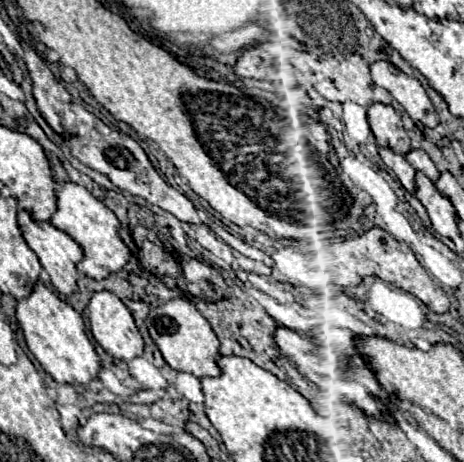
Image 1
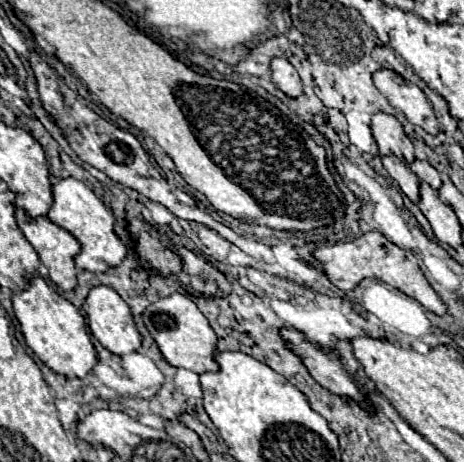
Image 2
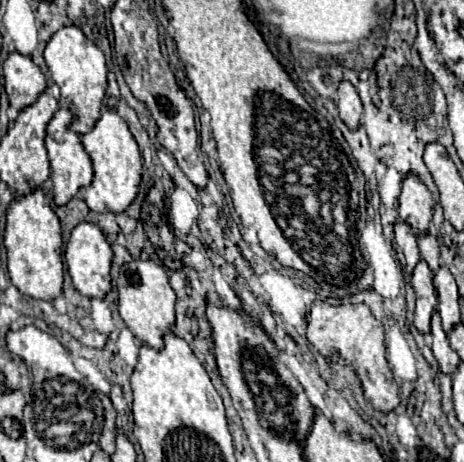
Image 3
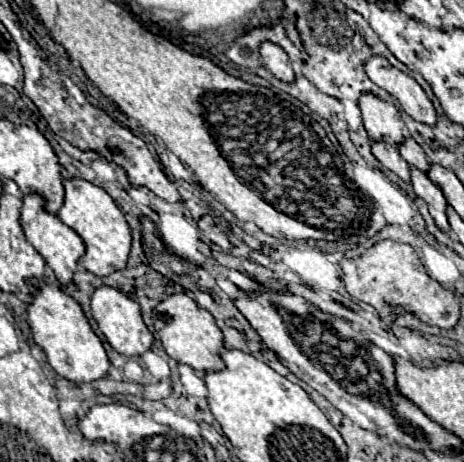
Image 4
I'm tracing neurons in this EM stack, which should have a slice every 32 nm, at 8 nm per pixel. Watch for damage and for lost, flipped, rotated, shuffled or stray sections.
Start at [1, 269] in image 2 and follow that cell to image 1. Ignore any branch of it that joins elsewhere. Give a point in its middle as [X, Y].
[12, 266]

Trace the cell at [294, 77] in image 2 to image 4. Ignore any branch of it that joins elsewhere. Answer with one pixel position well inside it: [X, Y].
[275, 57]

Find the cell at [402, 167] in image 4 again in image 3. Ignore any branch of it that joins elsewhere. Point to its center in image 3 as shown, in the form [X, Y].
[406, 239]

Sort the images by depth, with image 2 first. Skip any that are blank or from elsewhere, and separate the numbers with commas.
2, 1, 3, 4

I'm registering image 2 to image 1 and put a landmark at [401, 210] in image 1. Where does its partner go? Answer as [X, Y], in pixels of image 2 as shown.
[402, 215]

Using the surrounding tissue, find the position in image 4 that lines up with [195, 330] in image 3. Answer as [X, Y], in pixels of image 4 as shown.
[244, 336]

